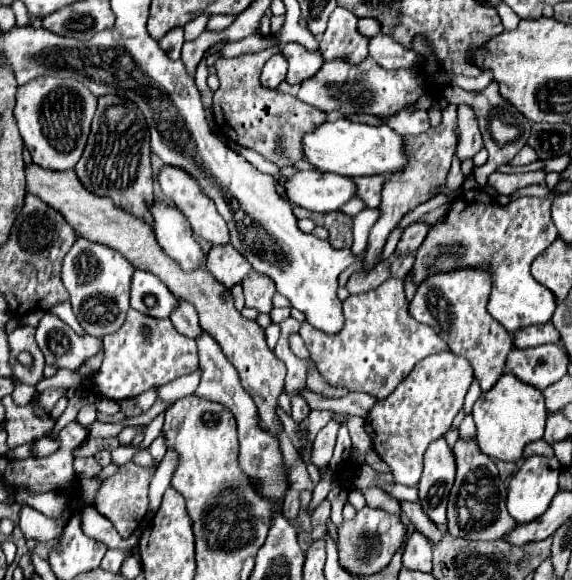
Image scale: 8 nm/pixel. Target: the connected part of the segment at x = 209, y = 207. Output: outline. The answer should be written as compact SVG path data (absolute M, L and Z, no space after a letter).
M163 166L159 170L157 180L159 180L159 186L161 186L163 194L183 212L183 216L189 220L193 232L199 238L209 240L213 244L225 244L225 242L229 242L227 222L217 212L213 200L209 200L209 196L205 196L205 192L201 192L201 188L197 188L197 180L193 180L191 176L187 176L187 172L181 172L181 168L173 168L173 166Z

